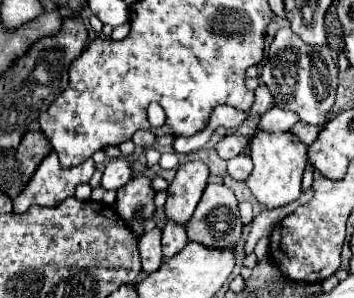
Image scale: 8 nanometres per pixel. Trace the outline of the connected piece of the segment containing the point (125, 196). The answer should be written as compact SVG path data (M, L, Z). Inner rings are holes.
M133 177L127 185L123 185L117 191L117 213L121 219L131 221L135 209L143 205L143 213L147 213L147 219L151 219L155 205L151 197L151 181L149 177Z

